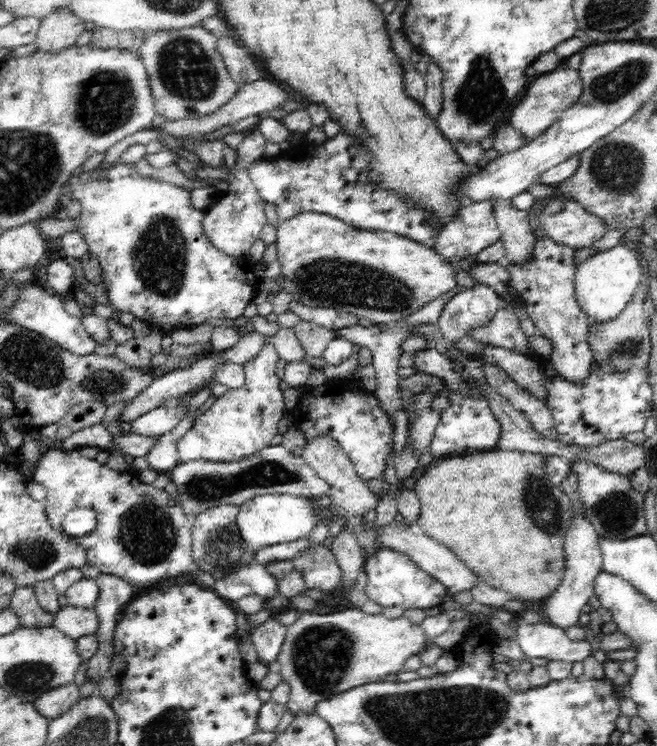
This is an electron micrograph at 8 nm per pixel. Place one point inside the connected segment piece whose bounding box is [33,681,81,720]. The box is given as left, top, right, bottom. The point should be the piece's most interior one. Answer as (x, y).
(51, 704)

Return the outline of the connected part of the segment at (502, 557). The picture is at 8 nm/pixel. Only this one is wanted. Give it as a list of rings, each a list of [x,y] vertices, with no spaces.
[[[498,448],[491,451],[474,451],[471,454],[450,455],[448,460],[433,460],[432,464],[425,468],[421,476],[416,477],[413,491],[419,500],[420,512],[417,520],[417,527],[424,534],[447,547],[466,568],[476,573],[481,581],[500,591],[508,592],[514,600],[524,603],[543,603],[550,595],[560,587],[562,578],[566,572],[566,556],[564,553],[564,541],[567,539],[567,530],[571,527],[571,520],[574,519],[575,511],[572,506],[572,497],[565,493],[560,486],[555,487],[549,482],[544,471],[544,454],[530,451],[508,451]]]

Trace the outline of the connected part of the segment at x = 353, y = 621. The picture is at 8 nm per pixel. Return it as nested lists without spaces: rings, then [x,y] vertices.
[[[358,607],[334,614],[312,614],[300,612],[300,616],[292,626],[287,626],[286,638],[276,660],[281,666],[283,681],[289,685],[291,694],[285,704],[285,710],[294,715],[300,712],[312,712],[315,704],[333,695],[342,694],[364,684],[379,682],[389,675],[397,675],[403,671],[404,662],[410,656],[420,654],[431,645],[431,638],[426,637],[421,624],[412,624],[408,618],[385,618],[380,614],[366,614]]]

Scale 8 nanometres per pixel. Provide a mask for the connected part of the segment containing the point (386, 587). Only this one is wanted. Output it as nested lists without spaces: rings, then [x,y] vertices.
[[[379,550],[376,554],[366,556],[363,570],[368,576],[366,596],[382,608],[397,606],[404,611],[425,610],[435,606],[442,607],[448,598],[447,589],[440,581],[423,572],[408,556],[396,550]]]

